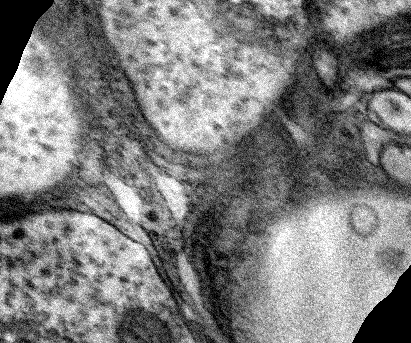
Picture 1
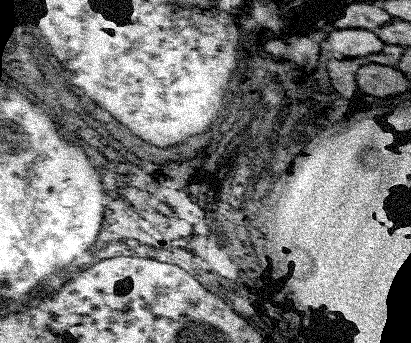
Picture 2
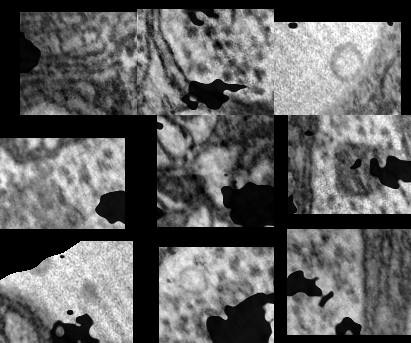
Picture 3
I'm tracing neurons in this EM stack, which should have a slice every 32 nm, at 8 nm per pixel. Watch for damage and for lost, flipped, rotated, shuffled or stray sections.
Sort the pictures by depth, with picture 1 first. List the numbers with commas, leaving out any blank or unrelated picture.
1, 2, 3

